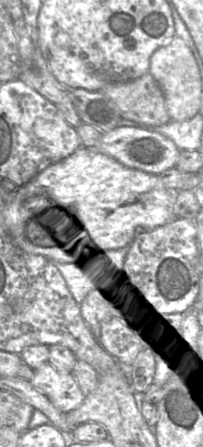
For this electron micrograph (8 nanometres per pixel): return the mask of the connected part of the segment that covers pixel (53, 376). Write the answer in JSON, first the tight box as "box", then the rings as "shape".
{"box":[30,362,85,412],"shape":[[[48,362],[34,370],[30,382],[62,412],[77,408],[85,398],[72,373],[62,373]]]}

